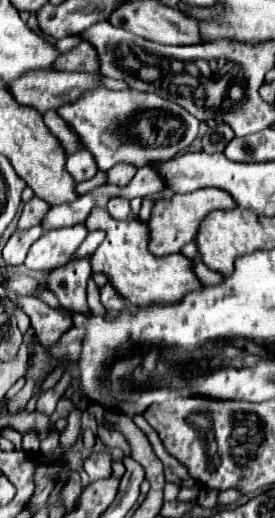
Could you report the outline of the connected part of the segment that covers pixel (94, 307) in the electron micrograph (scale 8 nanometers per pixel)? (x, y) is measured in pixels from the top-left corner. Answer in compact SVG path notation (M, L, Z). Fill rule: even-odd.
M88 280L88 310L96 316L96 314L106 314L106 308L100 302L100 292L98 286L94 284L94 280Z

